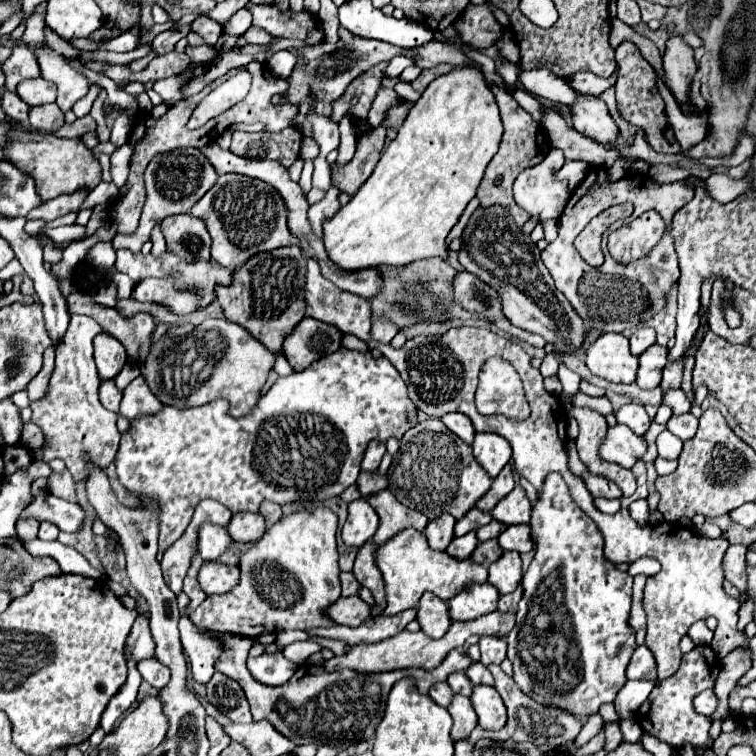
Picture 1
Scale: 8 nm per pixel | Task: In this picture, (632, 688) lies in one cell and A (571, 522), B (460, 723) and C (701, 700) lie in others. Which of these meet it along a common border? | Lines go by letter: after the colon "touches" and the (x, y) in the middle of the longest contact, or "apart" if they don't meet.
A: touches (619, 690)
B: apart
C: apart

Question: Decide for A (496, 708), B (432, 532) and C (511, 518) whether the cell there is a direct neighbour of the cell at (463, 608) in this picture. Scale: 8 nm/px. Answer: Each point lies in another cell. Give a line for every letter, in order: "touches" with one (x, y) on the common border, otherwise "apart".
A: apart
B: apart
C: apart

